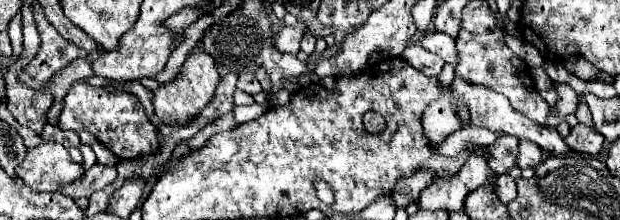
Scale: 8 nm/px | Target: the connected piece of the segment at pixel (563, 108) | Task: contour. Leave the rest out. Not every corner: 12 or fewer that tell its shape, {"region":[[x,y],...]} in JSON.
{"region":[[557,83],[557,103],[543,127],[557,127],[577,111],[577,93]]}

